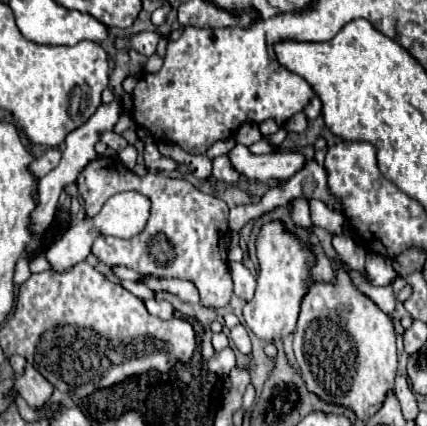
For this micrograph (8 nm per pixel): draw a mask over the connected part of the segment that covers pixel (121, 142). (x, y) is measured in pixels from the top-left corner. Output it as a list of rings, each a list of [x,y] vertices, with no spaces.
[[[109,131],[109,133],[103,133],[101,135],[101,141],[107,145],[107,147],[111,147],[111,149],[115,149],[115,151],[121,151],[121,149],[125,149],[129,143],[121,137],[121,135],[117,135],[115,131]]]

